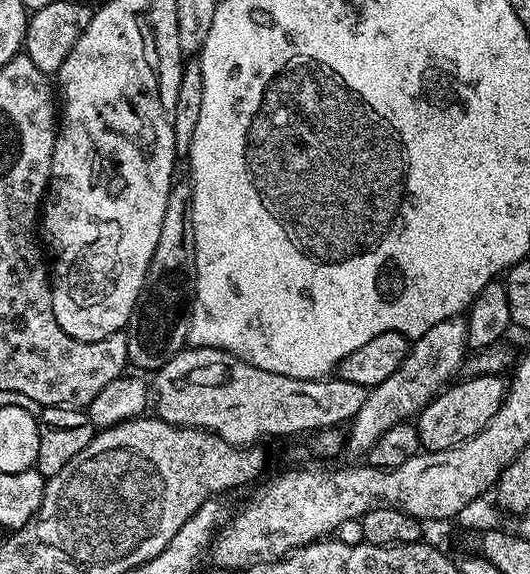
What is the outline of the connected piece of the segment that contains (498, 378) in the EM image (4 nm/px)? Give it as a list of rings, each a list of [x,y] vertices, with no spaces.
[[[476,374],[461,380],[463,382],[447,385],[417,413],[416,425],[423,451],[456,448],[456,444],[480,433],[488,420],[500,412],[500,404],[504,404],[508,389],[507,379],[502,374]]]

